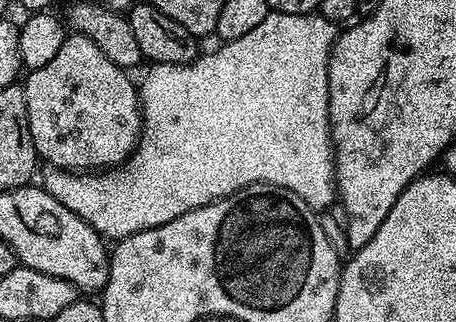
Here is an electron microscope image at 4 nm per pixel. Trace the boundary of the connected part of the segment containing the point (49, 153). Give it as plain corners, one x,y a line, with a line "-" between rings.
78,34
68,35
66,42
57,50
57,54
46,66
30,69
26,73
21,87
25,94
25,106
27,107
27,117
29,118
29,134
33,138
33,146
40,161
48,160
51,168
65,168
68,170
106,170
116,167
123,163
130,156
131,151
135,148
135,143
139,141
139,133
143,130
143,114
139,107
139,94
137,91
136,81
131,81
124,69
117,67
89,38

